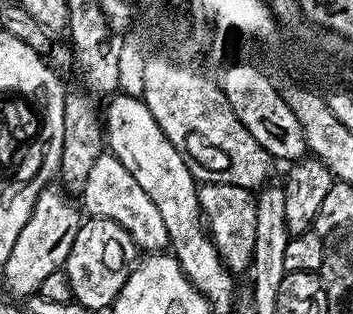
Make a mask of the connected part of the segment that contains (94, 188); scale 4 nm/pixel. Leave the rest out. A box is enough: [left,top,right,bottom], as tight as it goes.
[82,153,169,253]

